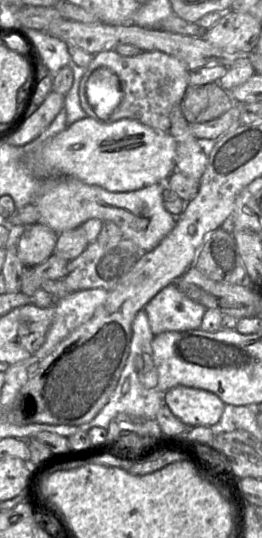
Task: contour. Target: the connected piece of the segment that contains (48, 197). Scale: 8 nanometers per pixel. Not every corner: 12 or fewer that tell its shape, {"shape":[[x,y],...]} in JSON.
{"shape":[[49,179],[35,204],[58,234],[114,222],[150,252],[176,225],[165,182],[111,192]]}

